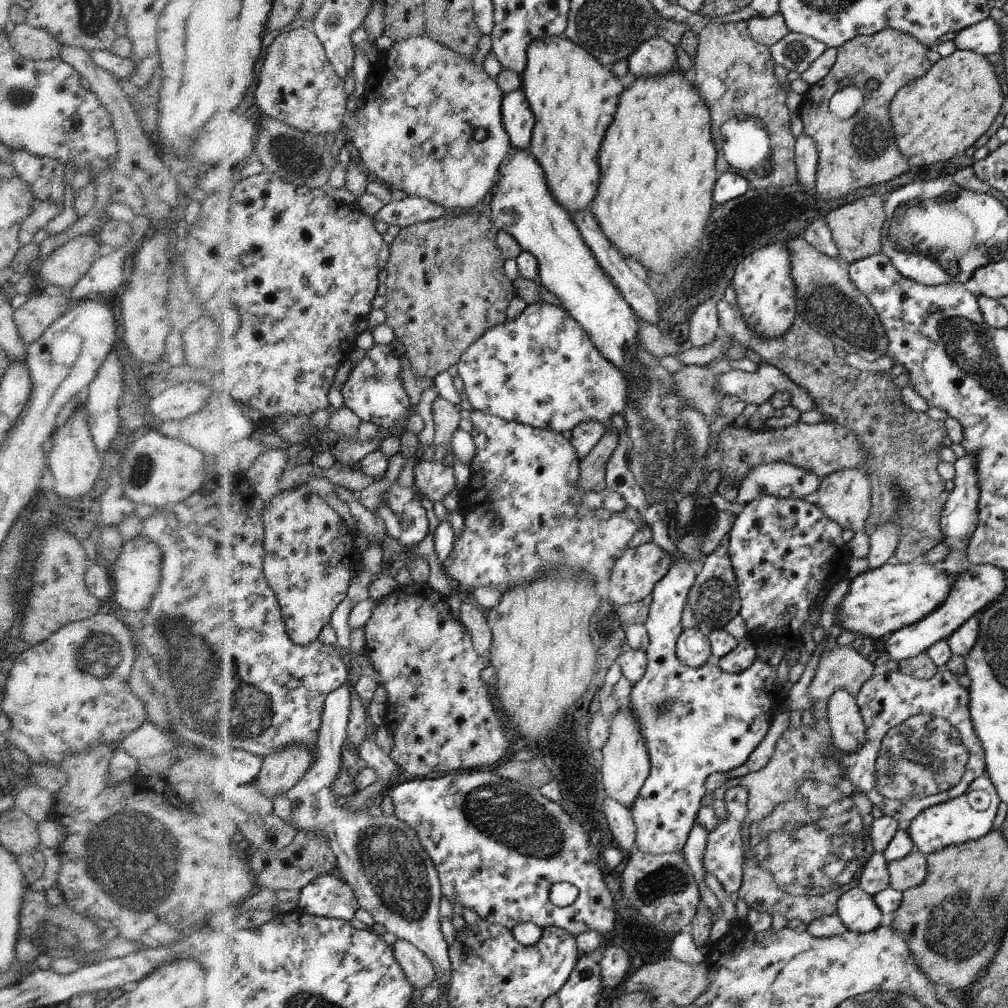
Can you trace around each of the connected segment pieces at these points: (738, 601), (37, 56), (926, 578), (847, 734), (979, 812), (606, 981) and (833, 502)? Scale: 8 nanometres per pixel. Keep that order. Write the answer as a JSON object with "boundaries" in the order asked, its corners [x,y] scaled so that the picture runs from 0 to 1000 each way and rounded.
{"boundaries":[[[[719,537],[696,558],[698,565],[691,574],[691,578],[686,583],[683,599],[690,611],[692,623],[702,628],[720,623],[721,619],[733,609],[736,603],[736,591],[734,591],[733,578],[726,563]]],[[[26,22],[16,25],[8,40],[23,59],[33,61],[56,58],[59,56],[59,48],[62,47],[47,30],[37,29]]],[[[904,555],[902,558],[896,557],[889,561],[879,559],[870,564],[856,567],[843,576],[841,586],[831,601],[828,618],[832,618],[835,625],[843,626],[851,632],[873,633],[885,630],[894,623],[911,618],[912,615],[923,610],[939,594],[945,579],[943,572],[933,565],[931,561],[925,562],[915,555]]],[[[840,685],[829,686],[822,695],[821,712],[826,740],[839,749],[853,744],[859,736],[859,719],[849,692]]],[[[974,768],[964,775],[961,782],[948,792],[918,802],[902,817],[898,818],[909,843],[927,847],[944,838],[974,832],[984,823],[990,798],[993,796],[987,778],[980,768]]],[[[602,938],[596,942],[598,978],[607,981],[625,967],[625,948],[615,938]]],[[[833,465],[824,471],[815,474],[814,482],[810,490],[799,495],[806,496],[825,516],[828,516],[837,525],[845,525],[848,528],[857,526],[860,514],[864,507],[866,484],[860,468],[854,465]]]]}

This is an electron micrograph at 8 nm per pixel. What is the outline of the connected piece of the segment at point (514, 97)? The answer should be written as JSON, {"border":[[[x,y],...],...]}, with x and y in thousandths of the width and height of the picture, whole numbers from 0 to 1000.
{"border":[[[517,87],[499,94],[498,114],[499,126],[503,128],[507,146],[526,151],[531,114]]]}

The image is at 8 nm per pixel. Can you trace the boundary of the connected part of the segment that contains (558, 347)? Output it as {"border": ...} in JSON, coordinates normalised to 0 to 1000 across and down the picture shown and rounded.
{"border":[[[542,299],[527,300],[526,302],[523,302],[520,305],[520,308],[518,308],[516,312],[513,312],[509,316],[503,315],[498,321],[490,322],[488,325],[482,327],[474,337],[471,337],[464,344],[462,351],[460,351],[454,363],[457,375],[461,381],[461,401],[464,402],[465,405],[498,414],[503,418],[515,418],[518,421],[528,422],[529,424],[537,426],[548,426],[553,430],[562,429],[562,427],[565,429],[565,427],[569,427],[574,420],[583,417],[597,420],[601,425],[601,429],[605,429],[605,427],[608,426],[607,413],[609,413],[609,411],[617,412],[620,403],[627,394],[622,387],[623,377],[620,375],[619,370],[615,369],[615,366],[611,365],[611,362],[607,362],[606,358],[599,355],[598,350],[587,341],[586,334],[576,324],[574,318],[572,318],[566,311],[562,310],[557,304],[553,305]]]}

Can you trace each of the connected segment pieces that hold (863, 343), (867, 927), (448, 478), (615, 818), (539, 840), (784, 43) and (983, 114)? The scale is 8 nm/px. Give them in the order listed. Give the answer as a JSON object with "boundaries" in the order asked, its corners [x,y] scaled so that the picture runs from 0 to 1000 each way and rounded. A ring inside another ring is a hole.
{"boundaries":[[[[794,235],[780,238],[781,249],[785,251],[785,275],[789,279],[789,297],[792,312],[810,329],[819,332],[828,343],[834,343],[841,350],[851,351],[865,359],[877,353],[882,335],[877,322],[863,299],[853,291],[845,280],[842,269],[835,260],[810,248]]],[[[854,881],[841,883],[832,893],[830,907],[840,918],[840,923],[848,926],[862,926],[880,913],[867,890]]],[[[415,457],[411,464],[411,486],[430,499],[440,498],[444,490],[454,486],[454,469],[451,461],[444,462],[440,457]]],[[[603,790],[600,791],[598,796],[599,808],[602,812],[605,825],[614,837],[613,841],[626,846],[629,844],[632,828],[632,821],[626,804],[616,796]]],[[[476,762],[458,766],[458,768],[456,766],[454,768],[444,767],[443,769],[436,770],[436,772],[432,770],[424,773],[410,772],[397,779],[390,780],[386,784],[386,787],[393,802],[391,808],[395,809],[401,815],[404,815],[410,822],[416,825],[420,838],[432,853],[432,858],[436,862],[438,876],[439,877],[439,887],[446,895],[456,895],[460,901],[464,900],[470,903],[477,913],[501,919],[507,924],[515,917],[530,916],[537,922],[548,918],[559,921],[570,930],[582,923],[591,923],[596,929],[599,929],[602,925],[609,925],[609,890],[602,880],[602,874],[599,873],[597,861],[595,861],[591,853],[590,842],[586,840],[586,830],[583,829],[581,822],[575,814],[571,812],[565,812],[560,806],[560,802],[556,802],[554,797],[544,794],[535,783],[495,771],[492,767],[486,765],[486,763]],[[557,875],[565,875],[565,877],[568,877],[574,883],[569,897],[563,900],[553,900],[546,895],[545,887],[548,877]]],[[[784,31],[764,48],[770,64],[778,66],[782,71],[788,69],[796,73],[820,46],[809,38]]],[[[948,49],[924,64],[913,77],[898,83],[882,105],[889,143],[908,165],[923,165],[960,149],[990,115],[996,97],[986,67],[976,55]]]]}

